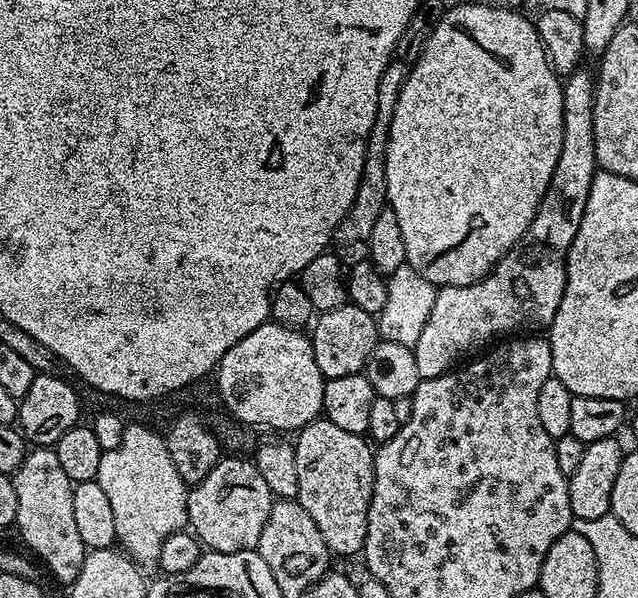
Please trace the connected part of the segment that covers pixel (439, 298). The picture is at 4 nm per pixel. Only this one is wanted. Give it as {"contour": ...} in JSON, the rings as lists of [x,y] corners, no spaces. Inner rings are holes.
{"contour":[[[576,70],[563,79],[562,85],[562,152],[558,164],[554,164],[554,176],[550,176],[546,196],[542,196],[530,228],[526,228],[514,248],[485,278],[474,284],[437,289],[434,308],[413,349],[421,380],[447,374],[469,356],[505,336],[540,332],[552,325],[566,288],[568,249],[578,232],[578,224],[582,224],[582,212],[586,212],[586,200],[590,200],[590,184],[594,184],[598,169],[594,152],[593,71]]]}

